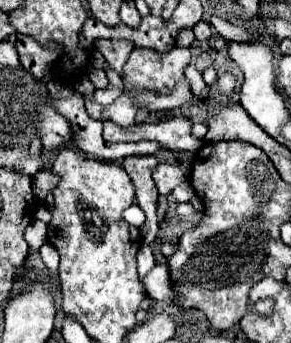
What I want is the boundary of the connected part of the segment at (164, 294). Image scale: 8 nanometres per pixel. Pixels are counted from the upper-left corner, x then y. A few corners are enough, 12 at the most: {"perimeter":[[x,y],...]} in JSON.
{"perimeter":[[155,264],[141,280],[155,302],[175,302],[169,264]]}

